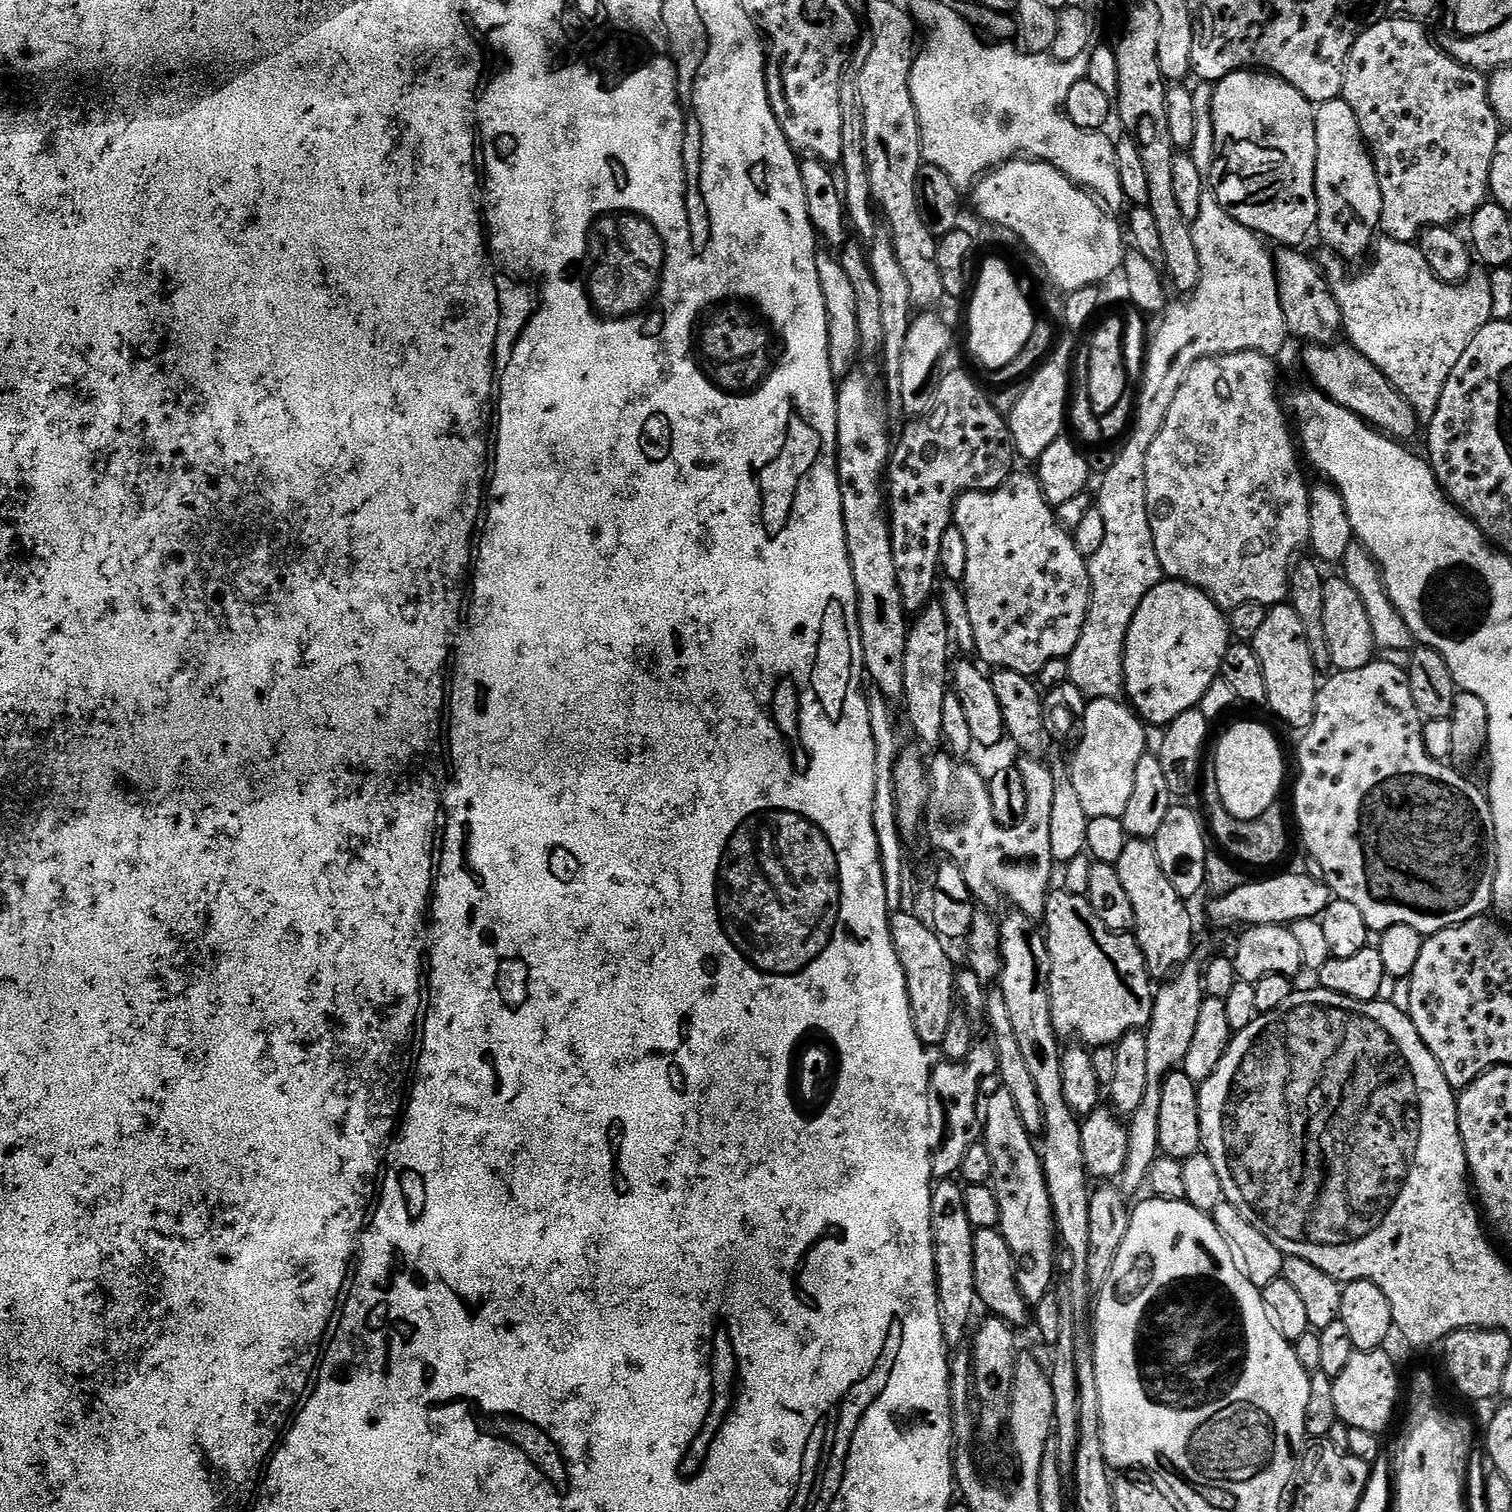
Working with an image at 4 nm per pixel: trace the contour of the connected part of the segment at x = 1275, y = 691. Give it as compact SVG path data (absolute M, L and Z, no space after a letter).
M1291 603L1269 607L1266 623L1258 629L1258 638L1250 643L1258 654L1258 662L1262 662L1262 674L1266 674L1267 707L1272 708L1273 714L1292 728L1311 728L1316 713L1318 673L1312 661L1302 618L1298 618Z

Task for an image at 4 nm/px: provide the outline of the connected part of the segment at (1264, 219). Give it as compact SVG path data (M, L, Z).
M1245 70L1243 72L1235 72L1226 78L1222 78L1215 85L1212 95L1212 121L1214 122L1214 142L1216 143L1216 155L1212 161L1210 169L1210 188L1211 191L1216 193L1216 200L1223 208L1230 214L1230 218L1234 218L1242 226L1246 226L1257 236L1263 238L1265 241L1273 242L1277 240L1277 245L1280 246L1300 246L1300 243L1307 238L1308 235L1313 235L1316 227L1316 215L1318 214L1318 198L1316 197L1316 108L1314 105L1305 98L1294 86L1290 86L1285 80L1280 79L1278 76L1273 76L1263 70Z

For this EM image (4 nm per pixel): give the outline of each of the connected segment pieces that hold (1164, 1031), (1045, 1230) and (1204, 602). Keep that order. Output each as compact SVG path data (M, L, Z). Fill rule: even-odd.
M1189 962L1180 969L1171 982L1155 993L1152 1002L1152 1023L1146 1029L1146 1094L1142 1106L1134 1110L1127 1121L1128 1153L1124 1171L1118 1177L1124 1192L1136 1192L1145 1187L1152 1164L1161 1155L1158 1138L1158 1114L1162 1110L1162 1086L1168 1073L1177 1071L1183 1065L1190 1044L1194 1042L1194 1028L1198 1026L1198 1010L1206 998L1202 983L1202 968L1196 962ZM1176 980L1176 981L1175 981ZM1173 983L1173 984L1172 984ZM1165 987L1165 988L1164 988Z
M1003 1086L997 1087L997 1092L986 1104L987 1100L982 1108L982 1148L986 1159L992 1164L990 1187L996 1194L1000 1211L998 1231L1012 1251L1018 1290L1029 1305L1035 1306L1043 1296L1049 1295L1056 1248L1058 1252L1056 1219L1052 1216L1052 1203L1044 1177L1044 1161L1037 1145L1036 1148L1032 1145L1033 1133L1022 1126L1014 1098L1010 1098Z
M1161 579L1160 584L1154 586L1154 590L1150 590L1150 594L1146 594L1146 598L1142 598L1142 606L1138 606L1138 614L1134 614L1134 622L1130 622L1130 630L1126 634L1126 646L1124 647L1124 690L1136 715L1144 721L1145 725L1160 724L1159 726L1167 726L1170 722L1174 722L1174 718L1178 718L1178 714L1197 707L1200 700L1210 689L1211 684L1219 677L1222 658L1226 654L1229 643L1230 629L1225 609L1219 608L1200 588L1184 584L1181 580Z

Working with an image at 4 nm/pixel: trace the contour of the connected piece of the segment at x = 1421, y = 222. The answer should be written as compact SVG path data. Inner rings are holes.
M1389 18L1377 19L1368 25L1348 55L1348 65L1344 68L1344 90L1342 98L1354 110L1358 118L1358 126L1368 143L1368 151L1372 154L1372 161L1378 174L1378 186L1382 190L1382 214L1380 215L1379 231L1387 239L1394 242L1410 244L1419 241L1420 235L1428 228L1443 228L1455 225L1456 219L1467 221L1489 199L1490 191L1490 162L1494 162L1494 146L1498 146L1498 138L1502 131L1502 121L1492 109L1492 102L1488 97L1489 77L1476 68L1467 68L1458 63L1454 57L1448 55L1439 43L1436 44L1428 37L1428 32L1419 20Z

